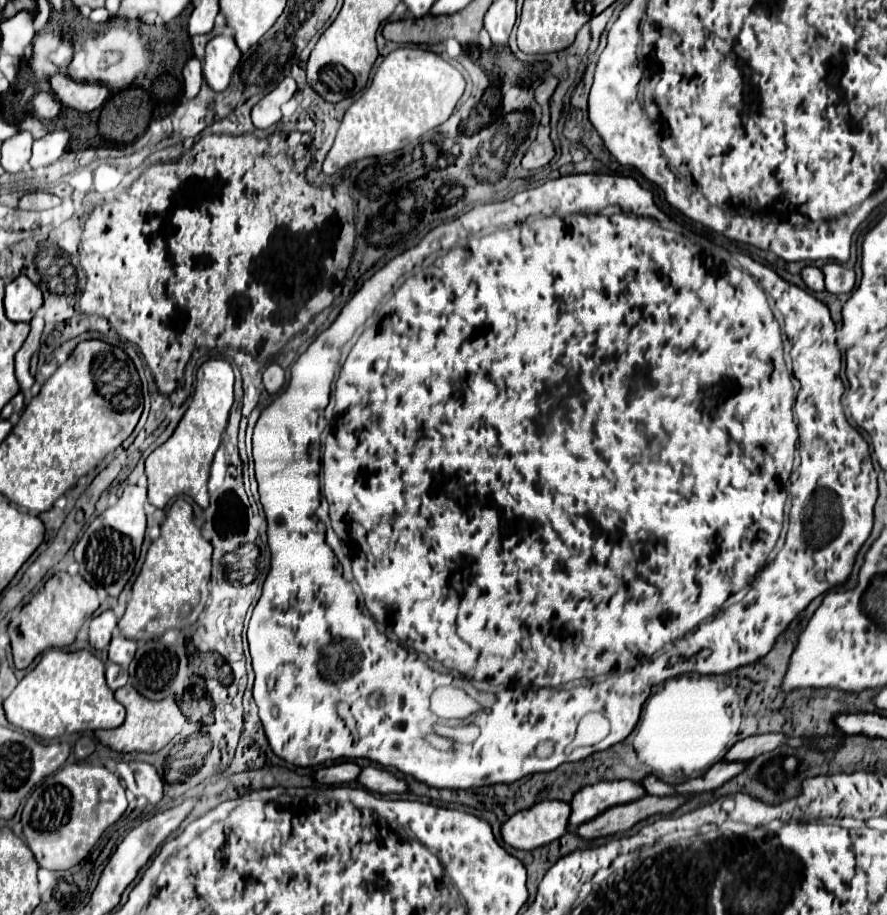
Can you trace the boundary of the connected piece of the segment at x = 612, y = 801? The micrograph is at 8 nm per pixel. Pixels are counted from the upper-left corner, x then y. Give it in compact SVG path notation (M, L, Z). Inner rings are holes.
M599 781L597 785L583 787L581 791L575 793L571 801L571 819L569 827L575 829L589 819L595 819L599 813L607 811L609 807L623 805L637 801L641 795L645 795L645 787L637 781Z

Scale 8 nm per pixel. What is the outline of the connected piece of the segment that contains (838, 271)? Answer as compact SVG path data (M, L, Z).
M827 263L823 267L823 275L825 275L825 289L829 293L849 293L855 287L855 273L853 269L845 269L839 263Z

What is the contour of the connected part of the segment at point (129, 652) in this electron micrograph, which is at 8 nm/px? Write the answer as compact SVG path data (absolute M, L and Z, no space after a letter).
M113 635L111 645L109 645L109 661L127 667L135 655L135 649L137 649L135 641L125 639L123 635Z

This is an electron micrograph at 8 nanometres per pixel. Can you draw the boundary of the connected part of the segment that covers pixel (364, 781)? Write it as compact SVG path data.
M374 764L363 768L361 775L359 775L359 783L363 787L367 787L369 791L383 793L383 795L387 795L387 793L407 793L407 789L409 789L405 779L393 775L387 769L378 768Z

